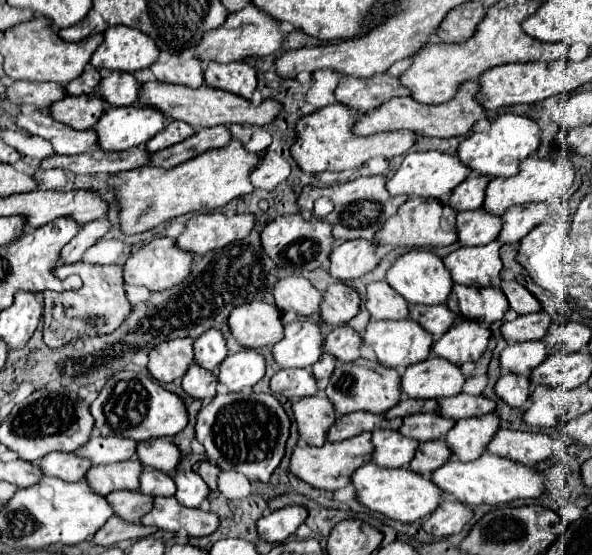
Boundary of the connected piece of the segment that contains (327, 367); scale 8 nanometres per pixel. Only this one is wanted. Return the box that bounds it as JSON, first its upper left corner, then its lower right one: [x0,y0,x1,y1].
[313,352,337,380]

